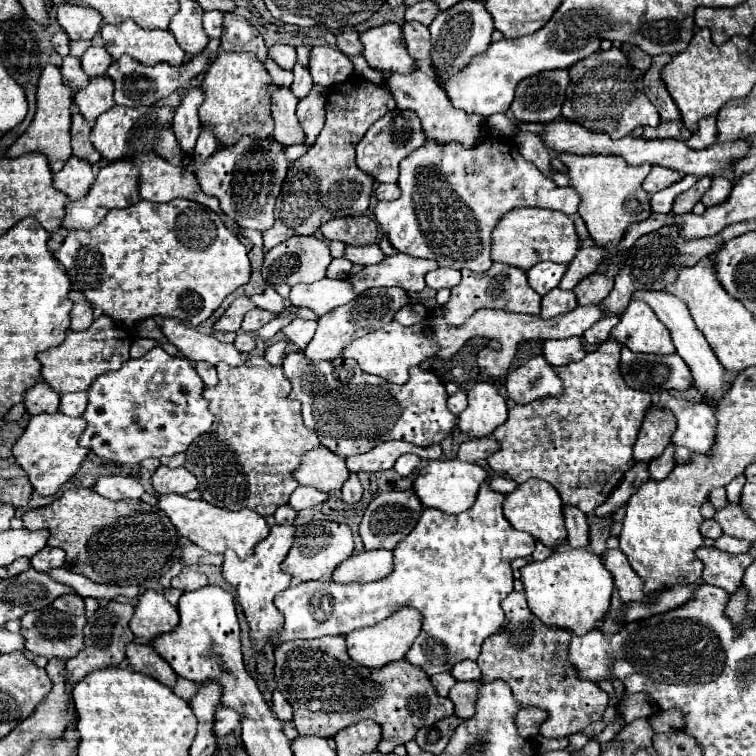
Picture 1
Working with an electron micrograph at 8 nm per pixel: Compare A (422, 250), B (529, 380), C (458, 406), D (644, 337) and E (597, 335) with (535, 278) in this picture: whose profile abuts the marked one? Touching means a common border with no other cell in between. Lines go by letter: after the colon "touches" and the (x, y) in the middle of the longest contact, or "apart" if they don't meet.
A: apart
B: apart
C: apart
D: apart
E: apart

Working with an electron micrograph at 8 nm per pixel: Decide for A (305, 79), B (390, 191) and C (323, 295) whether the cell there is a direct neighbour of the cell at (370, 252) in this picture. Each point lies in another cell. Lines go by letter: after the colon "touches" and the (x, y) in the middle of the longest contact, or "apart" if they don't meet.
A: apart
B: apart
C: apart

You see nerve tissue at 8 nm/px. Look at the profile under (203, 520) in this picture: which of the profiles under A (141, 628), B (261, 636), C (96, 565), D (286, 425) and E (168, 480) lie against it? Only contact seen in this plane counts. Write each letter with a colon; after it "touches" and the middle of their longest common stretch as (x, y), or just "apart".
A: apart
B: touches (253, 548)
C: touches (169, 519)
D: touches (232, 510)
E: touches (170, 493)

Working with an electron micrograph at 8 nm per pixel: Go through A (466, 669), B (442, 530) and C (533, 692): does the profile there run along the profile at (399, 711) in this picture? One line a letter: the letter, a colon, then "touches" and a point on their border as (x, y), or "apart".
A: apart
B: touches (309, 638)
C: touches (452, 704)

